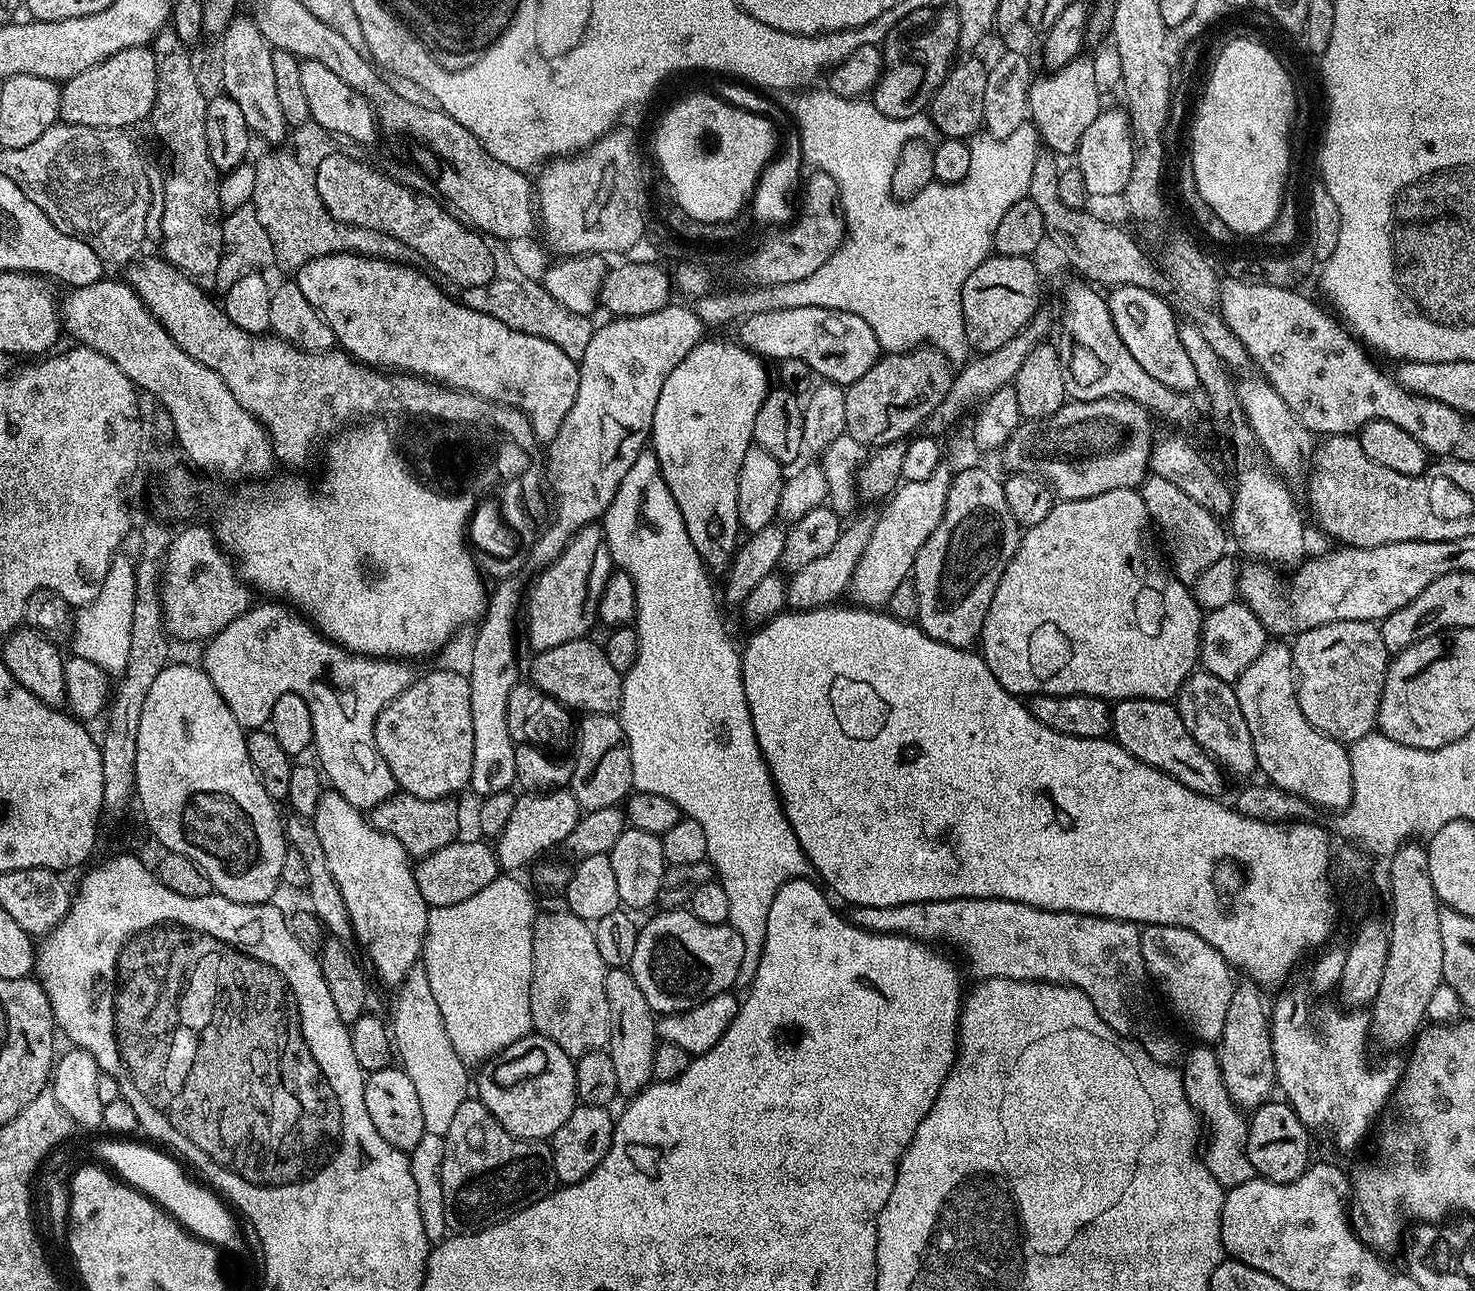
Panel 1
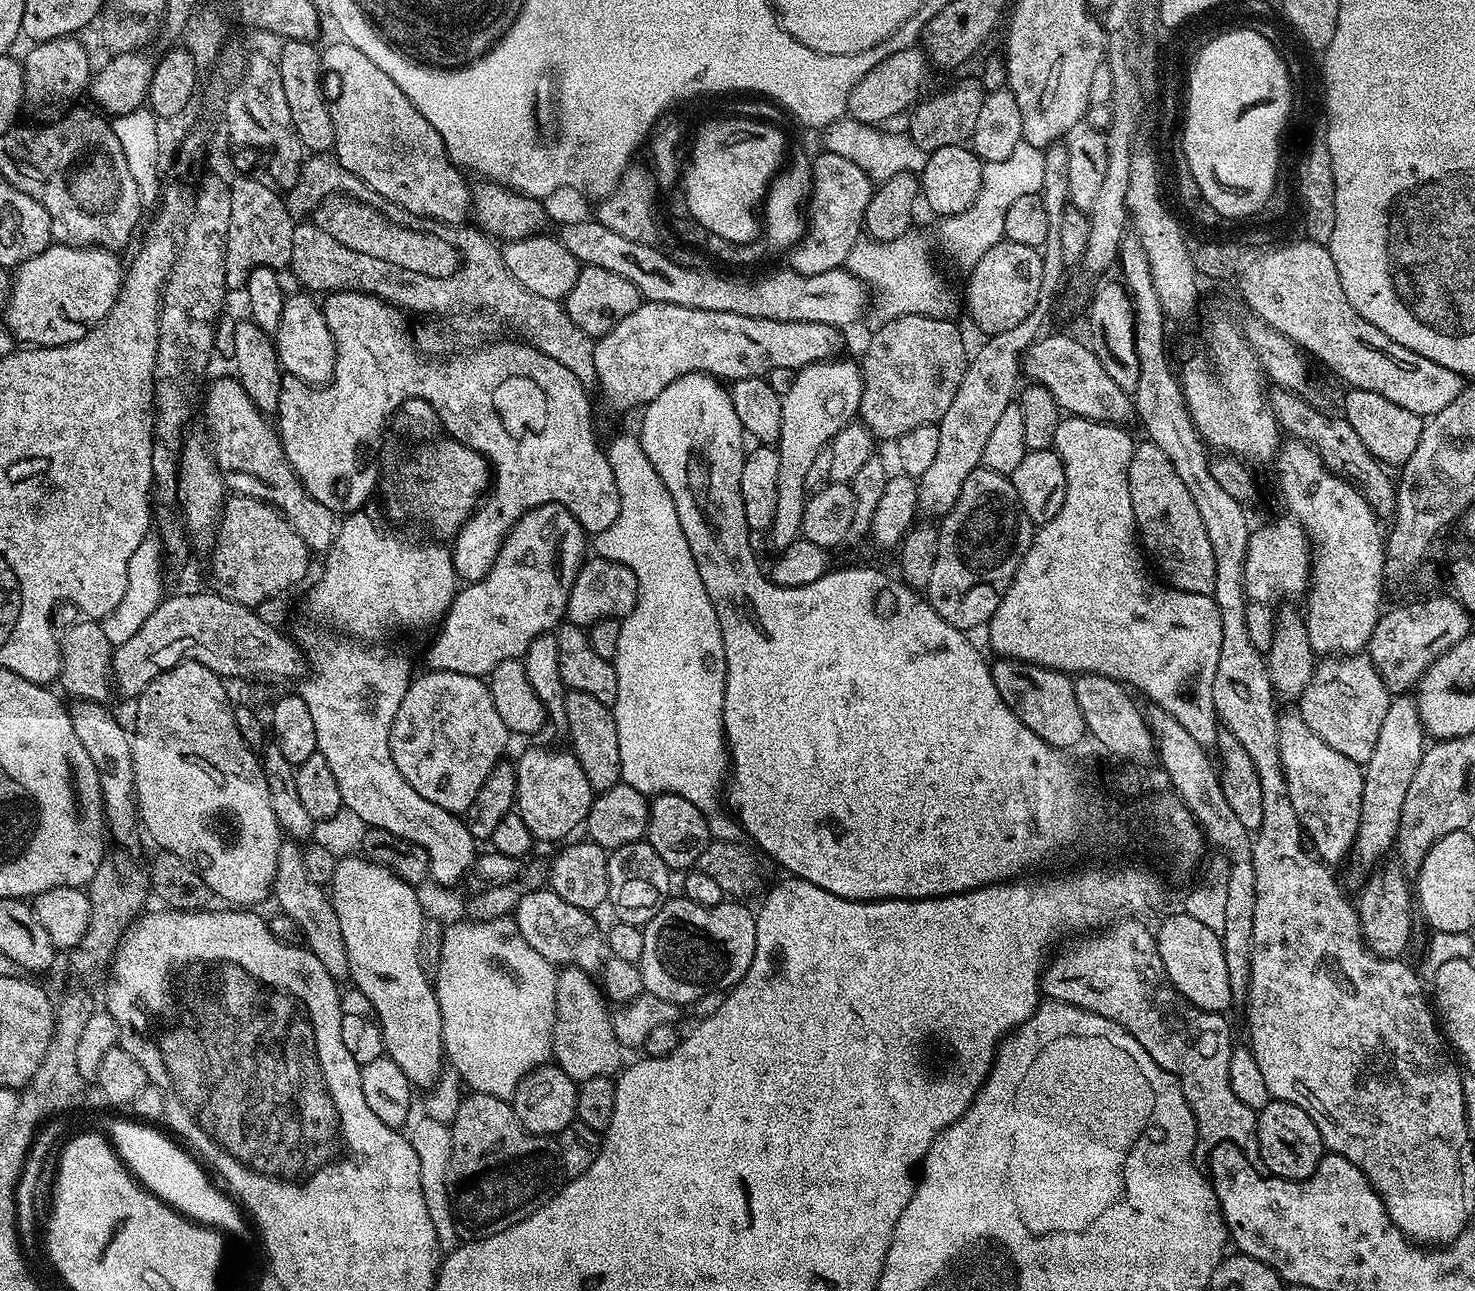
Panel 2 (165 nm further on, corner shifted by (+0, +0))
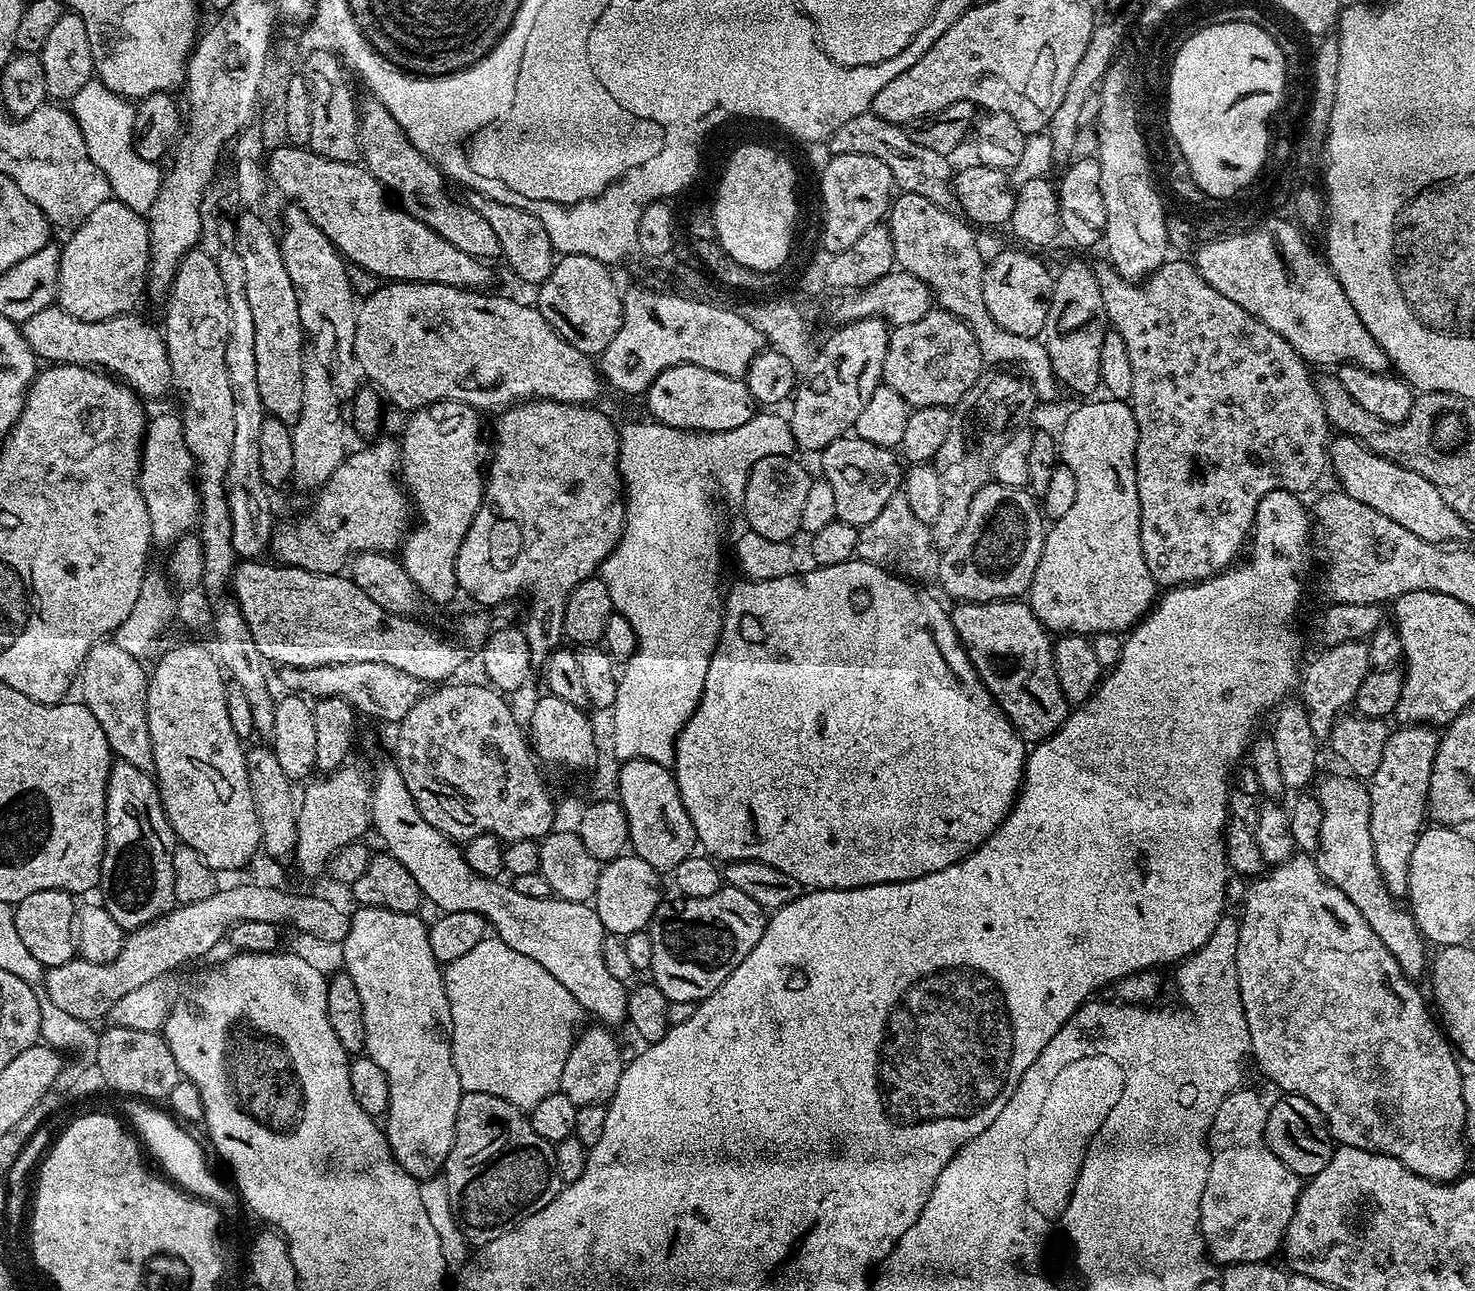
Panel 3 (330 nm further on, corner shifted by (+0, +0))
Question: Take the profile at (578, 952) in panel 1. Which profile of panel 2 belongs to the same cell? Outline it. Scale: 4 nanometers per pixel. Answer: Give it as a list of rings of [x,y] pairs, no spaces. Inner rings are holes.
[[[561,967],[556,977],[556,1021],[552,1035],[552,1054],[560,1069],[577,1082],[586,1078],[612,1076],[621,1067],[622,1049],[614,1034],[612,1012],[606,997],[601,985],[581,968]]]

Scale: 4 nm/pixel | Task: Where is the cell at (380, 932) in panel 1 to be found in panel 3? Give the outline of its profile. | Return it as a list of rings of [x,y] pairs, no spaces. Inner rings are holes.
[[[363,906],[355,910],[356,913],[351,913],[348,933],[342,945],[342,968],[350,978],[354,978],[358,998],[362,998],[362,1018],[366,1030],[364,1052],[378,1062],[382,1074],[386,1074],[386,1082],[390,1082],[390,1106],[386,1113],[388,1144],[406,1174],[419,1181],[427,1180],[443,1169],[450,1146],[454,1146],[458,1102],[462,1095],[458,1070],[454,1070],[452,1019],[442,965],[434,958],[434,950],[430,950],[428,925],[420,921],[419,915]]]

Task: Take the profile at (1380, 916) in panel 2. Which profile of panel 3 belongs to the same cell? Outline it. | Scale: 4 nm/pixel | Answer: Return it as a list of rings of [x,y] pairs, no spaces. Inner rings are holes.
[[[1426,724],[1397,729],[1389,731],[1382,762],[1378,762],[1378,770],[1374,770],[1366,787],[1370,798],[1370,842],[1374,842],[1378,874],[1382,874],[1389,895],[1404,898],[1410,882],[1410,854],[1414,854],[1414,846],[1426,827],[1428,787],[1440,736],[1435,727]]]

